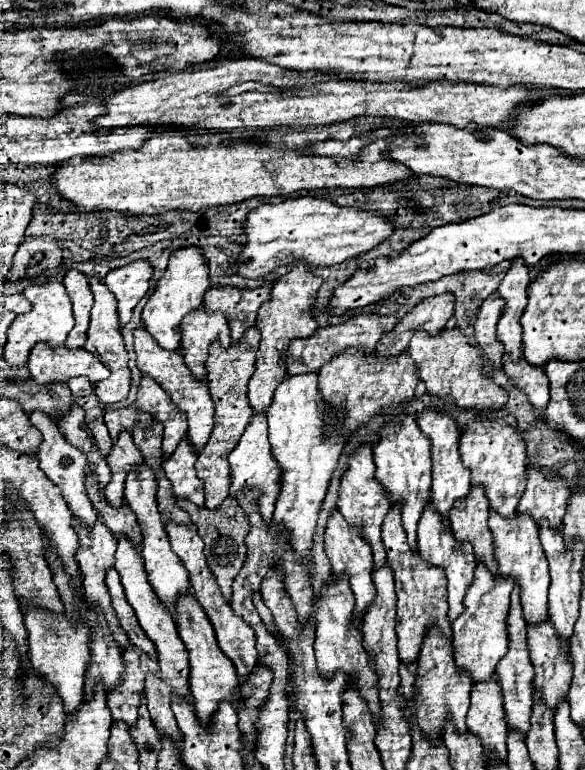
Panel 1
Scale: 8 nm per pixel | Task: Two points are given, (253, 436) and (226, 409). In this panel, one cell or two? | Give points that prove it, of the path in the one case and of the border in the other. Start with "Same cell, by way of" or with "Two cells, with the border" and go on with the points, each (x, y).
Two cells, with the border (229, 496), (230, 470), (228, 457), (240, 442), (246, 427), (248, 427), (250, 417), (255, 414)

